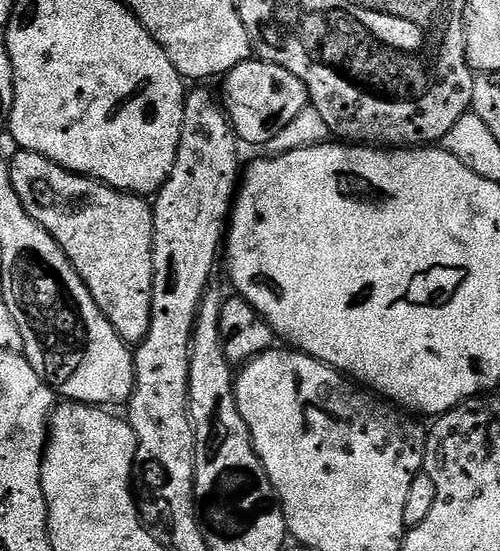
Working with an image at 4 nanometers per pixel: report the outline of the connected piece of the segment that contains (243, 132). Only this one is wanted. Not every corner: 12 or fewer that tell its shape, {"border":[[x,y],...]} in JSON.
{"border":[[253,57],[223,76],[241,144],[267,145],[309,106],[290,69]]}

